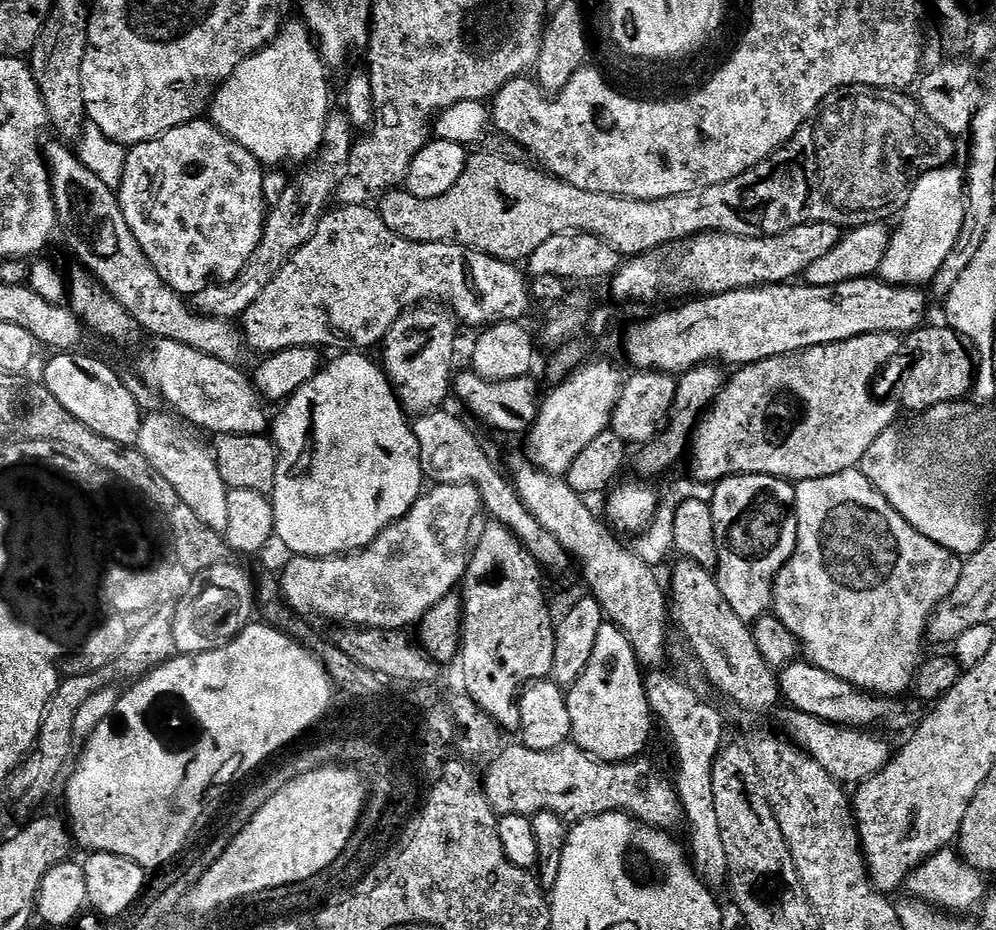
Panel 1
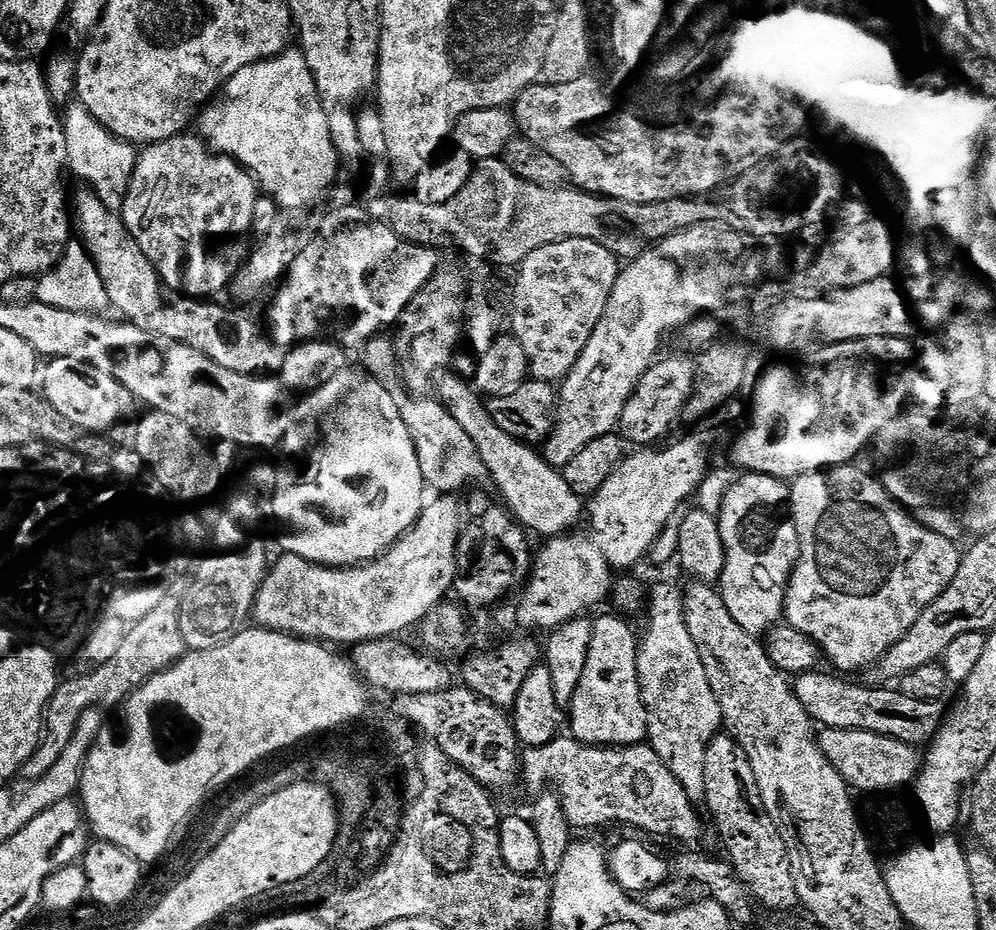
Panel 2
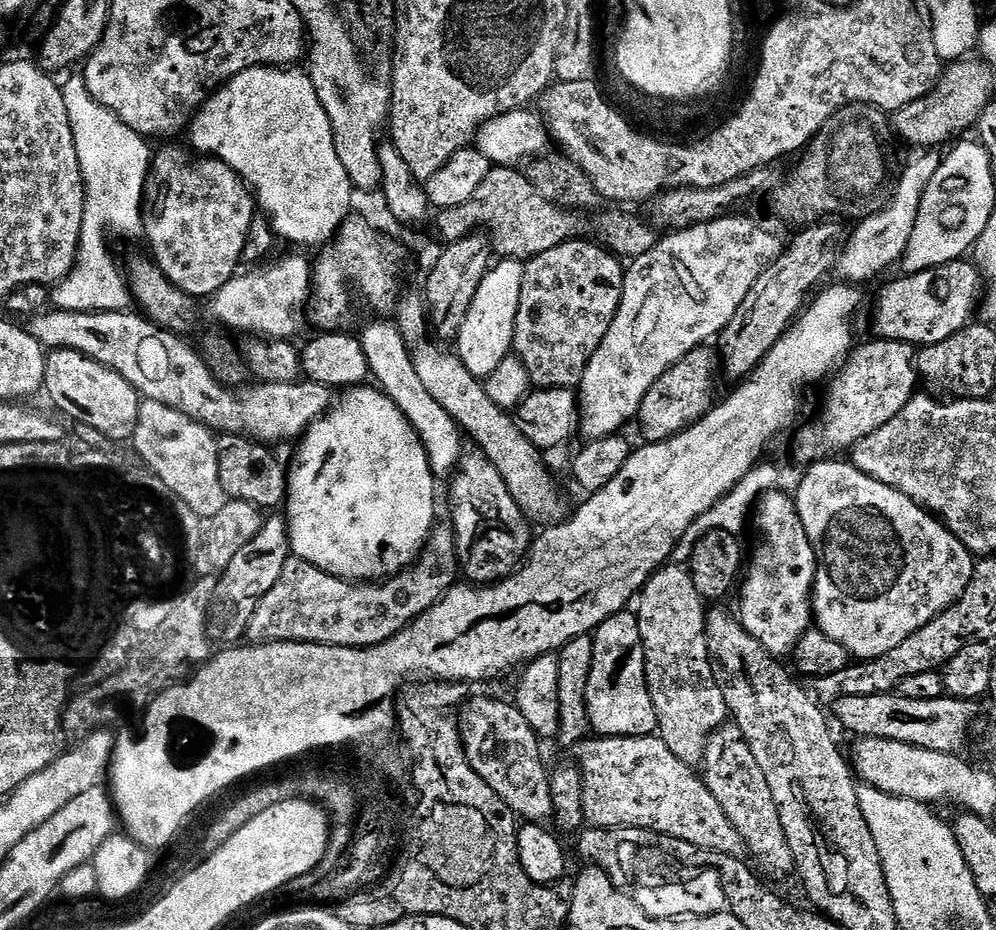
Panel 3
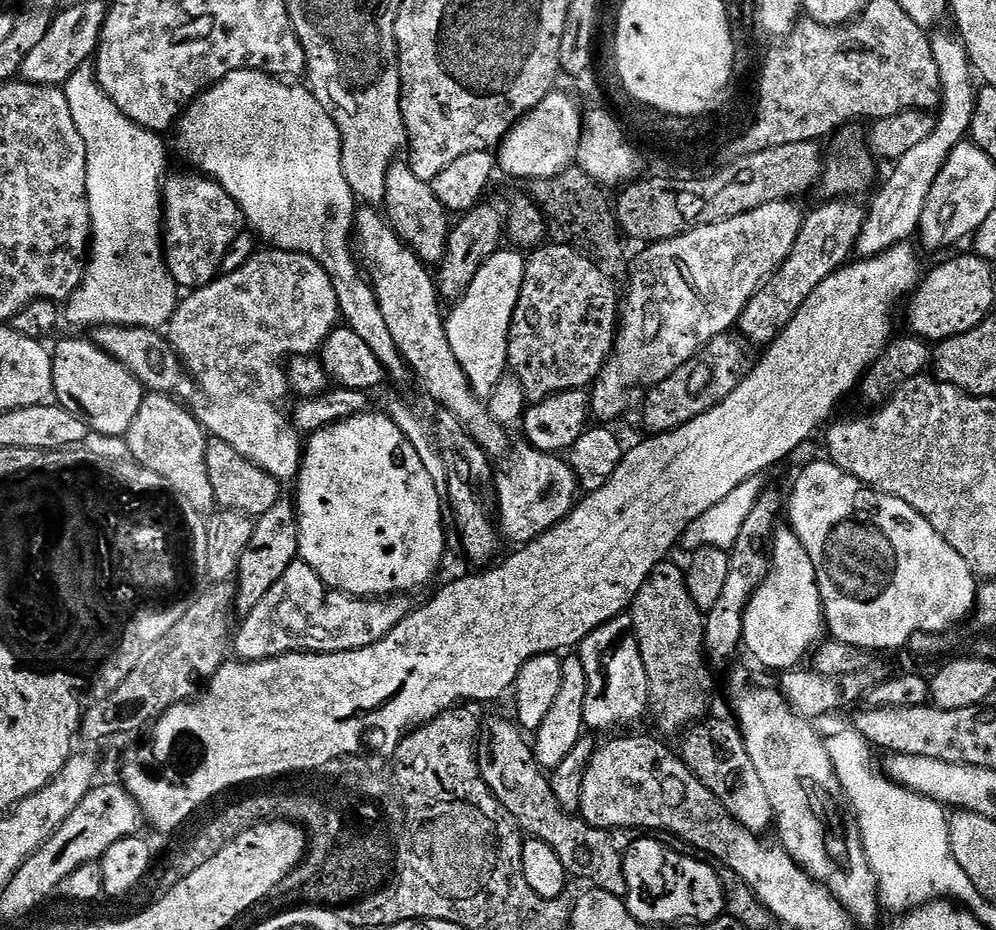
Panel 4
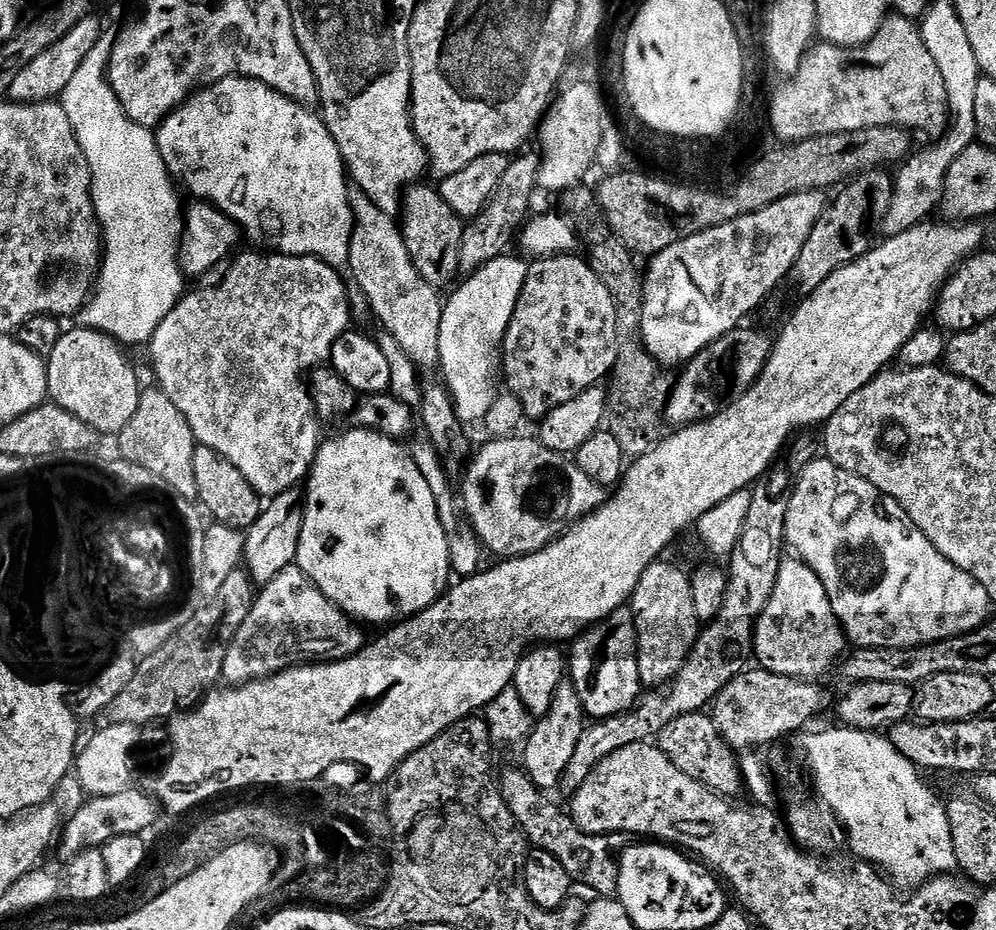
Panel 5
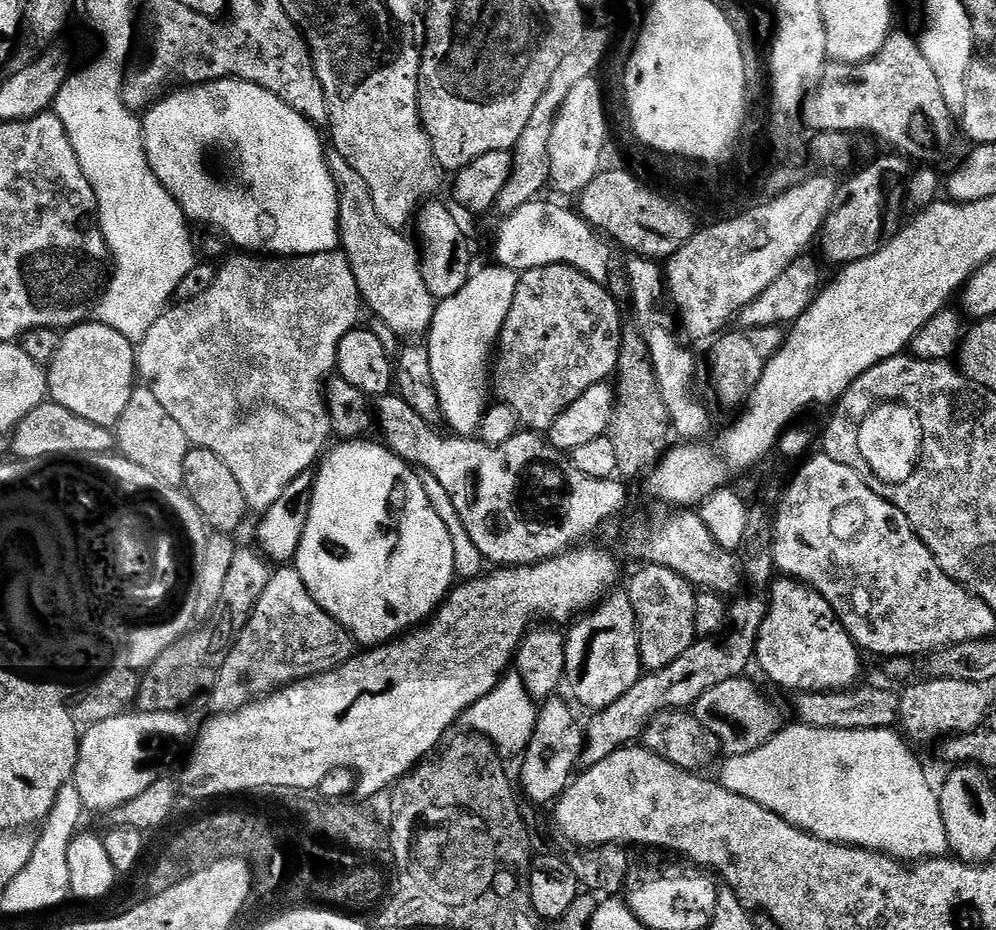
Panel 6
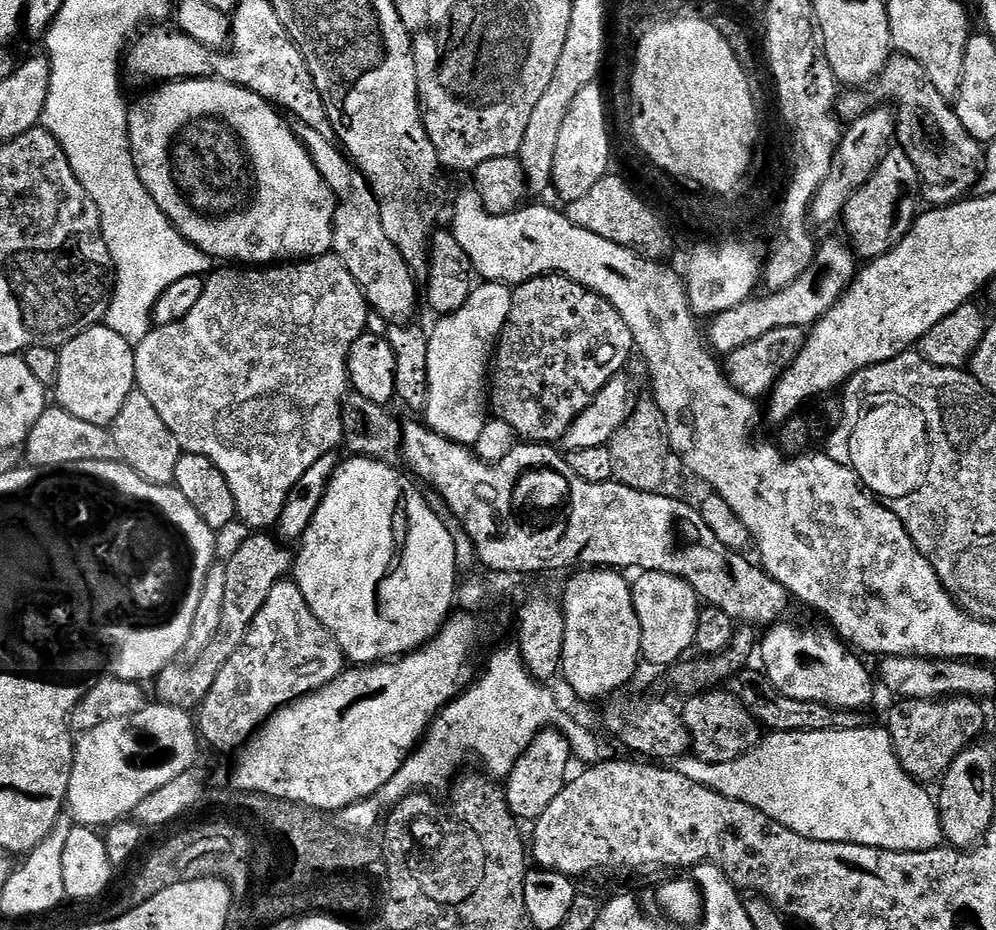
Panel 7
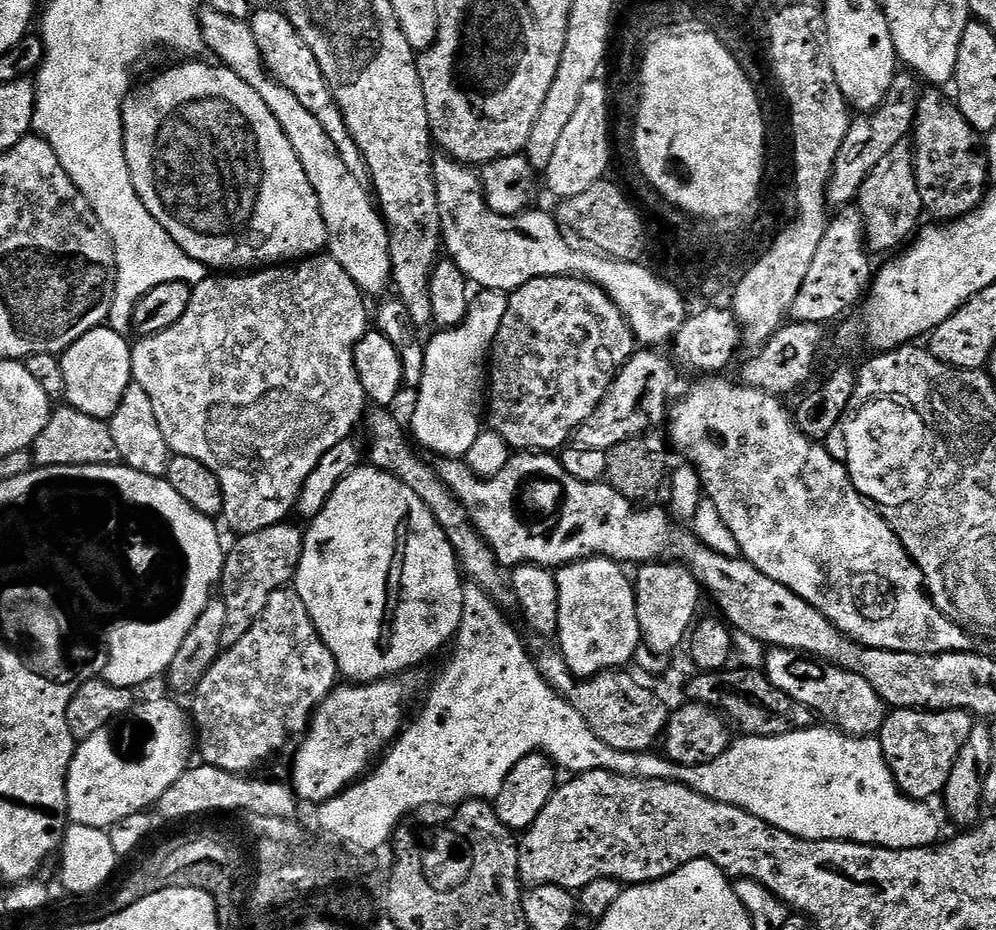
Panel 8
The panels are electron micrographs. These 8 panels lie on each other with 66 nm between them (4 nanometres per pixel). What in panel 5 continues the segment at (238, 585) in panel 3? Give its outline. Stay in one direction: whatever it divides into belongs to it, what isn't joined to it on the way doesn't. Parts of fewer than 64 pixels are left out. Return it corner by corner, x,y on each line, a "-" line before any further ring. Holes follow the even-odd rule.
297,486
286,490
282,494
271,497
260,517
252,527
247,529
244,542
244,564
250,569
253,585
266,585
278,574
282,574
282,570
295,565
304,525
305,503
306,492
303,487

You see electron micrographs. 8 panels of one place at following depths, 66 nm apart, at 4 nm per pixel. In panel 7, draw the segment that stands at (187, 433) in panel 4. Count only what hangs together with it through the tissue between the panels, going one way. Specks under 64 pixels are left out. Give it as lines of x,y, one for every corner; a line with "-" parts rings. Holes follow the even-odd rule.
133,390
126,406
118,414
118,418
111,424
114,442
118,442
120,460
134,469
142,478
155,484
172,484
175,478
175,467
182,455
180,443
174,434
162,422
162,414
154,408
154,402
146,398
138,390

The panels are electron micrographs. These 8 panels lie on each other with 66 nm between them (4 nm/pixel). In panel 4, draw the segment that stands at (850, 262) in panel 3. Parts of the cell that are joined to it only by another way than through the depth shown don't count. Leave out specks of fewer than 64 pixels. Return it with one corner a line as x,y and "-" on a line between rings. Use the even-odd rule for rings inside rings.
935,33
931,37
932,53
934,54
935,61
938,63
941,87
941,106
938,110
936,127
933,130
933,134
928,136
926,140
913,147
913,149
908,151
907,154
904,154
898,161
895,161
892,174
889,176
878,196
873,200
872,206
871,204
869,205
862,234
856,240
856,252
864,258
877,256
888,249
892,249
894,245
907,243
915,237
915,234
919,231
922,211
925,210
926,200
929,197
930,190
933,189
933,184
937,180
938,174
941,173
942,166
945,165
946,160
957,145
967,139
971,131
974,106
976,105
976,85
974,86
975,79
972,66
966,54
964,44
955,35
936,34
938,33

